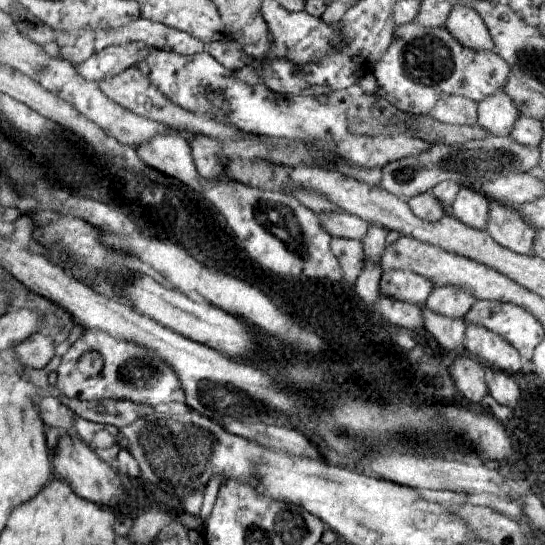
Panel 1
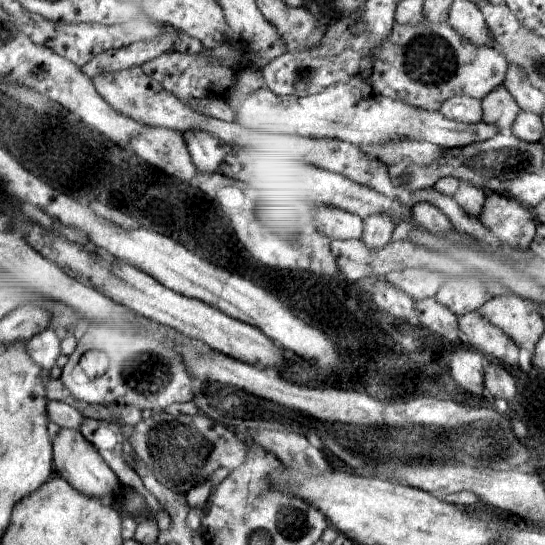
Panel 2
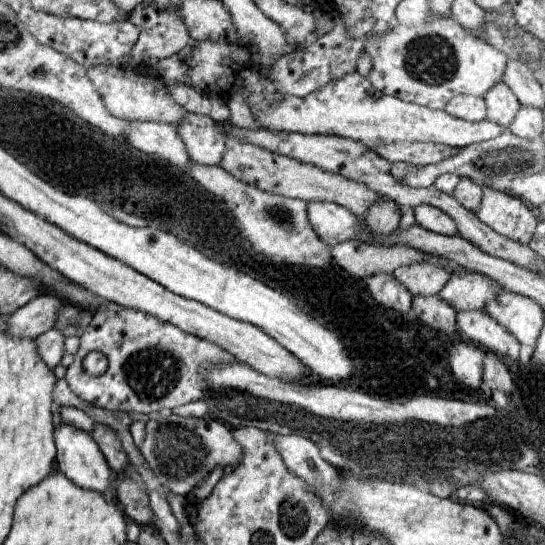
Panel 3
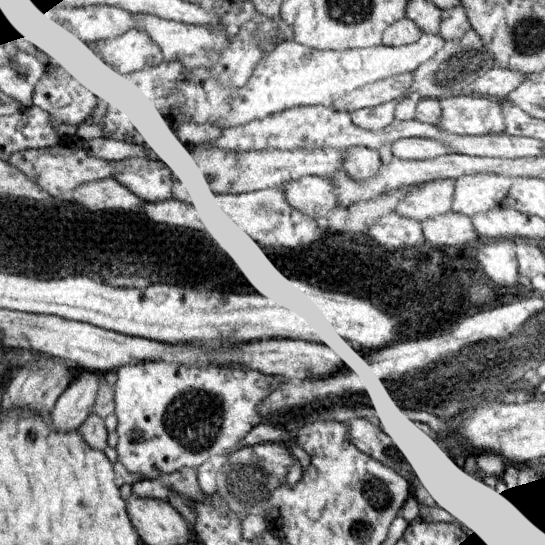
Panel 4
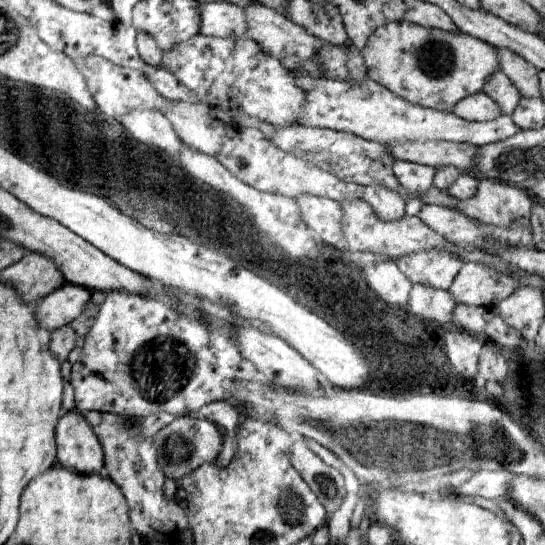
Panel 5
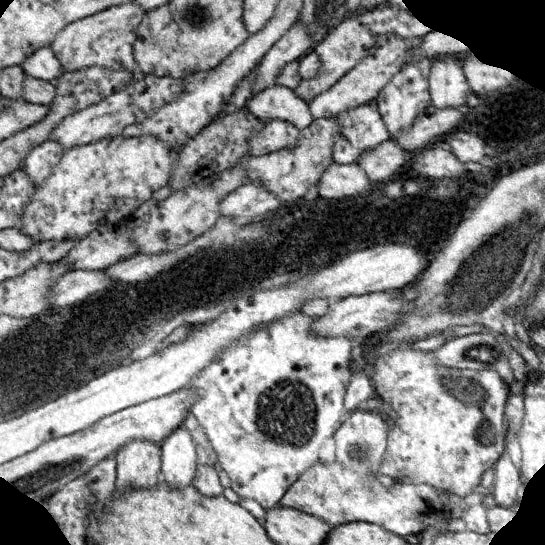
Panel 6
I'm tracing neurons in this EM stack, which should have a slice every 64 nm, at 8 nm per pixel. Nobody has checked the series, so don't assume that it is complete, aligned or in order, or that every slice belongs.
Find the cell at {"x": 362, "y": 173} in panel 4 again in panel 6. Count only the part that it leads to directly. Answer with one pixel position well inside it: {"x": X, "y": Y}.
{"x": 276, "y": 133}

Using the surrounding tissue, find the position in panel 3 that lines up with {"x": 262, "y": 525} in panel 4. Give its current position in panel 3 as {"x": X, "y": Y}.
{"x": 174, "y": 496}

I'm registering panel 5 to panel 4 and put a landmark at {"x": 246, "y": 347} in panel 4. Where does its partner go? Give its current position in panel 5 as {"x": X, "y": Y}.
{"x": 236, "y": 324}

